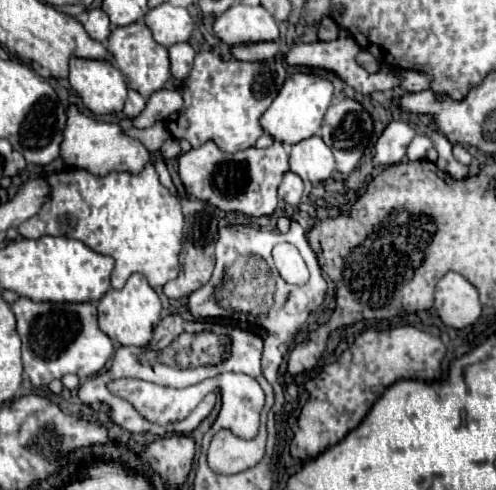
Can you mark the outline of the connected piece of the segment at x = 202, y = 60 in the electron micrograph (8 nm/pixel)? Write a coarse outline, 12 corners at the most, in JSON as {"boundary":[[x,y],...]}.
{"boundary":[[199,51],[175,119],[193,149],[253,147],[287,77],[253,89],[267,65]]}

